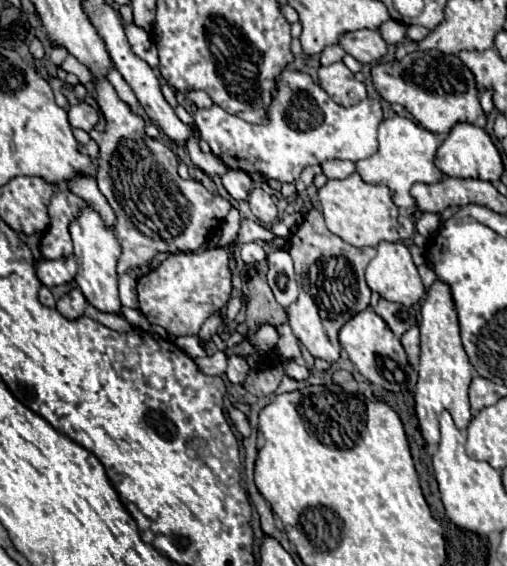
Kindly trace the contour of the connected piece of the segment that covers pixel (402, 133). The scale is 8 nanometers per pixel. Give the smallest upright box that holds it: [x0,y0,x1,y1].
[356,116,442,214]

